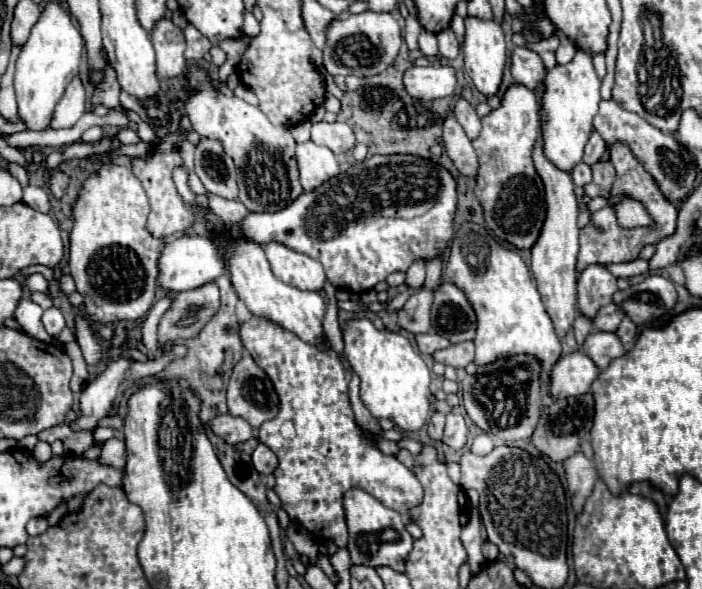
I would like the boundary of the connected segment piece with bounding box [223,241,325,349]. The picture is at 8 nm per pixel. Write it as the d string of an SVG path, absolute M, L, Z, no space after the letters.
M223 241L223 253L229 259L229 275L231 283L239 295L239 299L247 305L247 309L257 315L265 317L279 327L295 333L301 341L325 349L325 335L323 335L323 317L325 317L325 301L319 293L299 291L291 285L279 281L269 267L269 261L259 245L253 241Z

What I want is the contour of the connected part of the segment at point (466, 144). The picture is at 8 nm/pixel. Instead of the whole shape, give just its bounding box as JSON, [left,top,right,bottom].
[443,115,479,179]

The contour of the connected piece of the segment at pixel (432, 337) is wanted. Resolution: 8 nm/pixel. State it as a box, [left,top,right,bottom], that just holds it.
[415,331,451,355]

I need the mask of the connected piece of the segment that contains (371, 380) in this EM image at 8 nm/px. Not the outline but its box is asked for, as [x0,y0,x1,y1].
[343,319,431,431]

